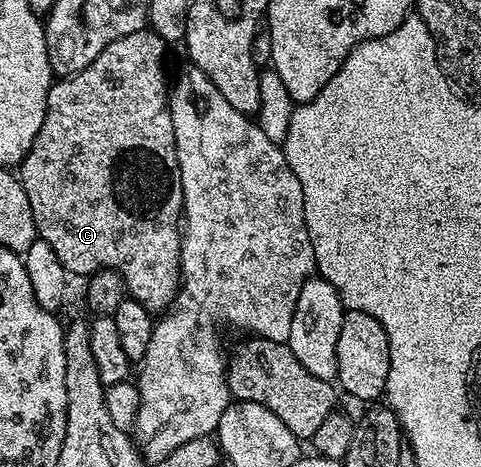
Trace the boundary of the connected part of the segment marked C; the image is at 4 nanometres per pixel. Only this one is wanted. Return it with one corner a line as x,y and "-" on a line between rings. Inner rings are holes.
146,27
131,35
123,35
123,39
115,39
111,47
103,47
103,51
99,51
99,59
83,67
83,71
79,71
74,77
54,80
47,95
47,111
43,119
43,127
39,127
39,135
35,135
35,143
31,143
31,151
27,151
19,166
21,186
23,191
27,191
27,199
31,203
31,215
35,219
38,238
51,243
51,251
59,255
59,263
63,263
66,274
88,275
100,269
115,271
123,275
126,294
132,300
143,303
143,307
151,311
168,309
177,298
177,290
181,287
181,227
185,200
175,147
175,131
169,110
171,81
170,78
165,78
165,49
167,42
158,33

